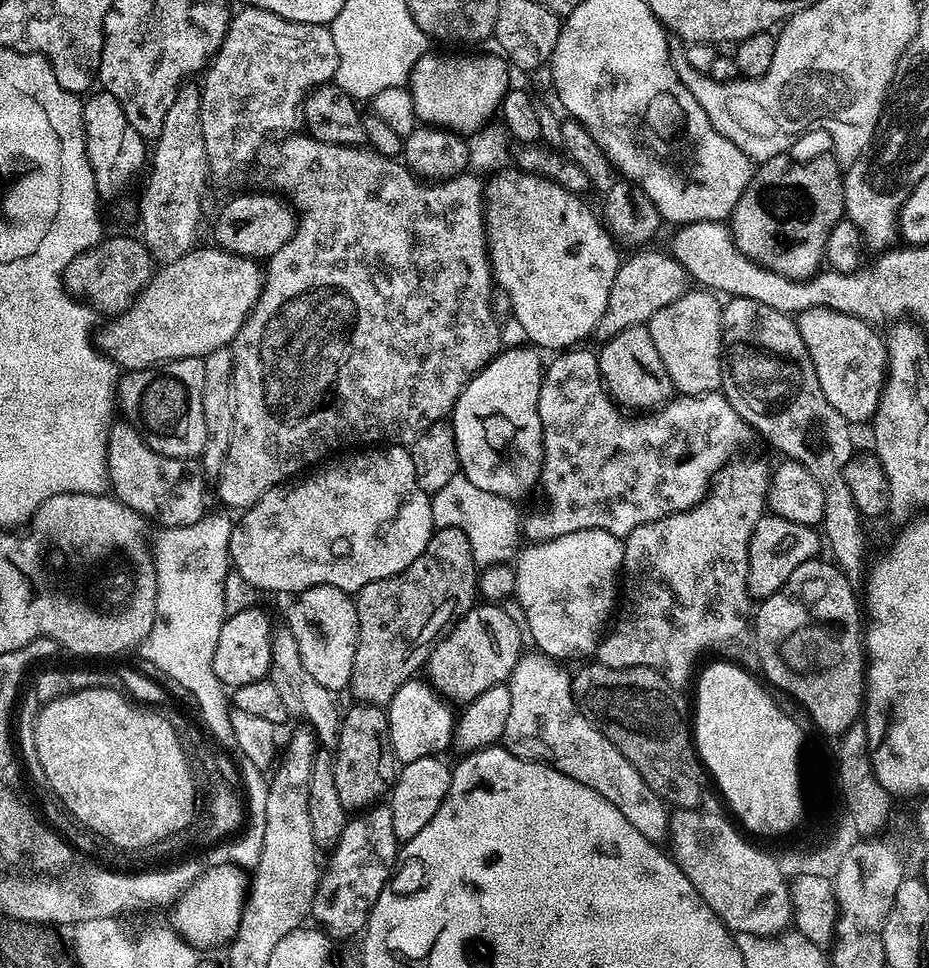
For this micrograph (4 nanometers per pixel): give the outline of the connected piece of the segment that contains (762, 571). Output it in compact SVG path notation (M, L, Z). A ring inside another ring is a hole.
M765 514L758 522L758 526L754 526L754 534L748 543L748 592L757 601L774 594L787 582L790 574L794 574L794 570L802 566L802 562L817 559L821 555L820 548L822 552L822 536L813 525L790 522L781 516Z

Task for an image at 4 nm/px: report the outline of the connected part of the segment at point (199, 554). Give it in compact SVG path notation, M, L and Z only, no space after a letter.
M200 520L190 526L165 528L154 540L154 559L156 561L156 614L158 619L152 627L151 637L139 645L141 657L150 659L158 666L162 677L174 679L189 691L191 699L200 707L203 727L209 737L224 738L230 750L235 749L236 739L232 729L230 696L224 683L214 672L214 650L218 647L218 632L226 619L223 600L223 586L230 571L228 556L220 556L220 532L232 532L234 526L203 524Z

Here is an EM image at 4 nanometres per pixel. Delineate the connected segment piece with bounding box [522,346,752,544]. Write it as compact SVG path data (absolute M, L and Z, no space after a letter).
M576 346L571 350L561 351L551 361L547 361L544 370L544 381L540 384L538 394L538 418L542 422L542 438L544 439L544 461L540 471L540 483L538 492L544 495L544 505L536 508L528 517L522 520L522 536L525 541L541 544L547 540L553 540L566 534L574 534L578 530L606 530L610 534L621 538L627 536L638 526L646 526L655 520L666 518L675 512L685 512L690 510L699 500L703 500L708 495L712 482L718 473L723 470L725 464L737 455L736 452L748 439L752 432L748 429L748 420L730 406L730 402L725 398L723 391L707 392L701 396L682 396L677 395L668 401L667 404L649 411L647 414L640 414L637 420L631 420L628 416L620 416L621 409L615 400L612 399L609 391L604 386L604 380L600 377L600 361L595 351L584 348L588 346Z

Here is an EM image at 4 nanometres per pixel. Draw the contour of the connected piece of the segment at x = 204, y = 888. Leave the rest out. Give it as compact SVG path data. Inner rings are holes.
M229 863L205 867L195 882L171 905L170 923L197 950L227 945L235 938L242 922L249 887L249 877L241 867Z

